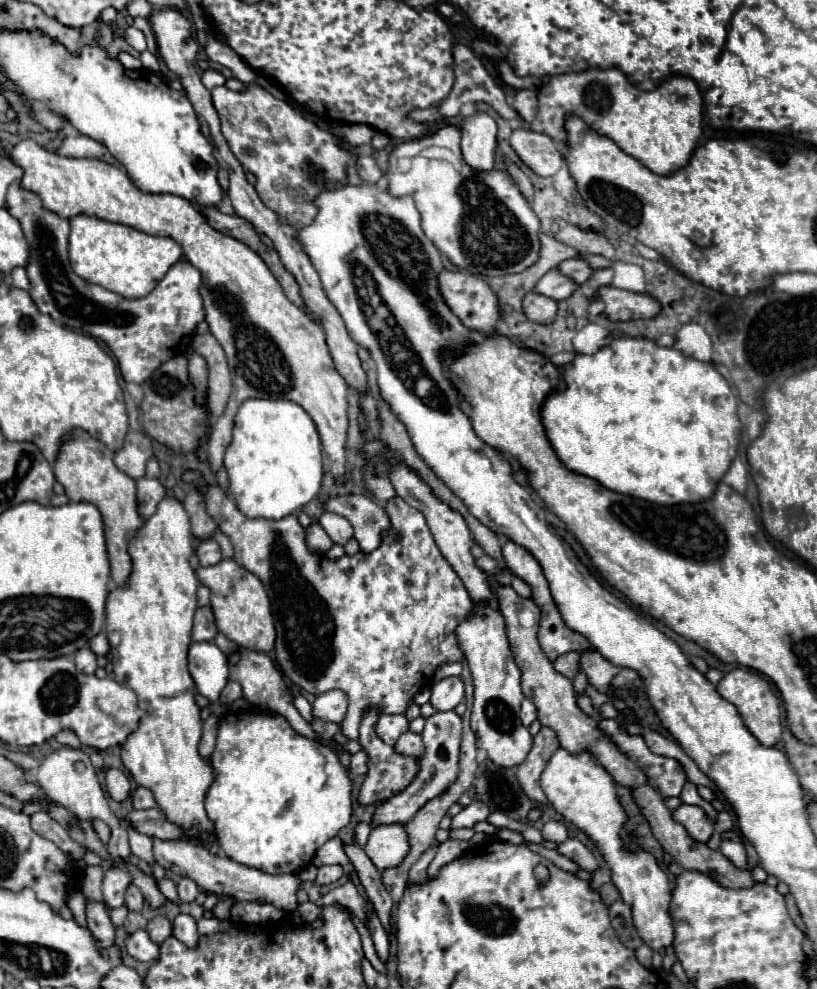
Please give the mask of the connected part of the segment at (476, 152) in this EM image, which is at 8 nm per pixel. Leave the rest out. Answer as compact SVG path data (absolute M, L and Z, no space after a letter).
M476 111L464 119L460 131L466 163L476 171L490 171L496 151L496 121L488 113Z

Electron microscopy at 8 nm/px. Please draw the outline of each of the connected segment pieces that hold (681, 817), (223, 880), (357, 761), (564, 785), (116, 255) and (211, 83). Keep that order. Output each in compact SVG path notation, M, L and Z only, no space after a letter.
M680 805L672 815L674 815L674 819L678 823L684 825L684 829L690 833L692 839L696 839L700 843L706 843L710 839L714 827L712 827L712 821L704 813L702 807L696 807L696 805Z
M154 839L154 855L156 861L182 877L190 877L198 883L200 889L206 893L216 893L216 895L232 895L236 901L258 901L258 903L274 903L282 911L292 913L298 907L296 901L296 891L300 885L300 879L296 875L268 875L258 869L244 867L226 855L212 855L208 853L202 845L194 845L190 841L156 841Z
M364 751L354 753L350 757L350 773L352 775L364 775L366 773L366 761L368 761L368 757L366 757Z
M558 749L554 757L548 761L542 773L542 789L552 803L552 807L578 829L582 829L604 855L606 867L610 869L612 883L620 891L620 897L632 909L634 927L638 929L642 941L654 951L672 945L674 927L672 917L668 913L670 907L670 887L666 873L658 867L654 855L644 849L628 851L620 837L620 831L626 823L626 813L616 795L616 783L612 777L600 767L590 753L570 755L566 749Z
M84 213L70 219L70 265L74 273L122 297L146 297L180 257L182 249L172 237L148 235L128 225L102 221Z
M208 69L208 71L202 73L202 83L204 83L206 89L212 89L216 85L224 85L226 83L226 77L220 71L210 71Z

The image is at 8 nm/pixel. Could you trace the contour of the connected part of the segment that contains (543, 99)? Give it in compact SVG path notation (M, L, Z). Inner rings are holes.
M588 69L554 75L538 91L538 115L530 123L530 129L546 133L562 145L566 141L566 111L582 117L594 131L610 137L624 153L636 157L658 175L668 175L684 167L702 135L702 97L690 77L668 77L654 91L640 91L620 69Z

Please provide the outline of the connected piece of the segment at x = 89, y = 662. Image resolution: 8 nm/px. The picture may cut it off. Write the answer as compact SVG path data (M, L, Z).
M88 647L76 651L76 667L80 669L80 673L92 675L96 671L96 655Z

